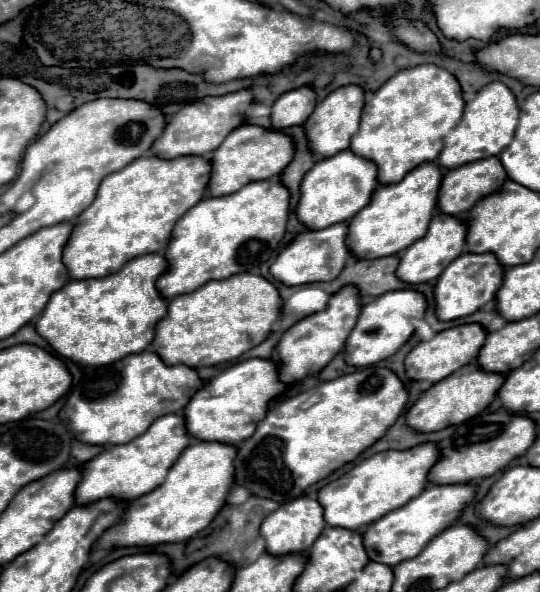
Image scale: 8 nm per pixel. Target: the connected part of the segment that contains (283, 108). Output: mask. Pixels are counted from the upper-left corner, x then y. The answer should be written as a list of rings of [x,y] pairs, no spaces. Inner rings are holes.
[[[309,85],[283,93],[271,107],[273,129],[303,125],[313,113],[315,105],[317,105],[317,93]]]

